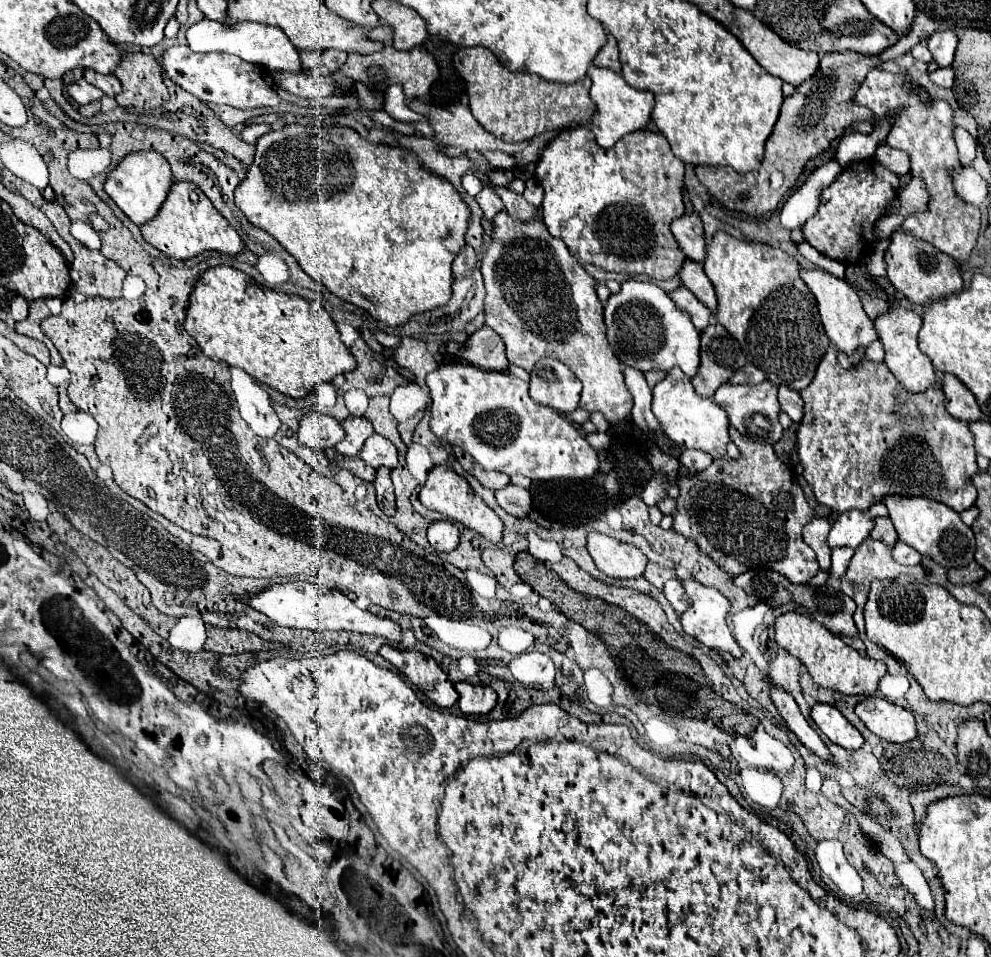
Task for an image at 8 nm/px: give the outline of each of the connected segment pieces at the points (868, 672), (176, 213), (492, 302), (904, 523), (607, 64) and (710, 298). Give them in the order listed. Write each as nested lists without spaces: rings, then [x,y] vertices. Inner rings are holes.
[[[799,612],[781,614],[775,620],[775,642],[807,666],[815,684],[843,692],[843,694],[871,696],[871,694],[875,694],[879,680],[887,674],[885,662],[873,660],[869,656],[861,656],[855,648],[847,646],[841,638],[837,638],[833,632],[829,632],[823,624],[803,616]]]
[[[173,182],[169,188],[169,194],[165,202],[161,204],[159,212],[145,224],[139,226],[145,242],[149,242],[153,248],[165,252],[171,258],[193,258],[201,254],[203,250],[217,250],[223,254],[237,254],[241,252],[243,240],[239,234],[235,234],[235,228],[229,226],[229,222],[223,218],[223,214],[209,202],[209,198],[191,182]],[[195,192],[199,196],[199,202],[191,202],[189,194]]]
[[[507,210],[497,212],[493,218],[491,242],[487,244],[483,260],[481,260],[481,274],[485,280],[485,292],[487,292],[485,294],[485,324],[501,336],[509,362],[531,372],[539,358],[549,356],[549,358],[561,360],[583,382],[579,406],[585,408],[587,412],[595,412],[595,410],[603,412],[611,424],[609,434],[615,440],[627,440],[627,436],[623,436],[617,430],[617,424],[631,414],[633,398],[625,386],[621,362],[615,356],[605,334],[607,328],[603,322],[603,304],[599,302],[595,292],[597,282],[591,274],[587,274],[583,264],[567,250],[565,242],[559,238],[553,238],[539,216],[523,222],[507,214]]]
[[[885,494],[883,504],[889,510],[889,518],[897,528],[899,540],[913,546],[923,556],[929,554],[943,568],[963,568],[973,560],[973,554],[975,554],[973,530],[965,526],[959,514],[949,506],[935,502],[931,498],[901,496],[901,494]]]
[[[607,38],[607,42],[599,50],[599,54],[593,58],[593,64],[595,66],[603,66],[603,68],[611,68],[615,72],[621,72],[619,50],[617,50],[617,40],[615,38]]]
[[[685,260],[681,270],[679,270],[679,278],[681,282],[703,302],[711,308],[711,312],[715,312],[717,308],[717,298],[715,298],[715,290],[713,290],[713,284],[709,282],[709,278],[705,276],[703,272],[703,266],[699,262],[693,262],[693,260]]]

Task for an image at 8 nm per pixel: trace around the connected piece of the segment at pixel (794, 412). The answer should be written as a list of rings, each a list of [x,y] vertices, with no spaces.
[[[781,386],[779,388],[779,402],[781,402],[783,412],[789,414],[793,422],[801,422],[801,418],[803,418],[803,400],[801,400],[797,390]]]

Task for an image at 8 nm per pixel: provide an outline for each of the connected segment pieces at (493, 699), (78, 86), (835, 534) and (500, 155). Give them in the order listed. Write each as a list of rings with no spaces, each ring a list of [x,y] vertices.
[[[457,682],[455,690],[459,692],[459,708],[465,714],[489,714],[497,704],[497,694],[489,686]]]
[[[81,78],[81,80],[75,82],[75,84],[67,84],[65,88],[67,88],[69,96],[71,96],[77,104],[89,104],[89,102],[93,102],[93,100],[101,100],[101,98],[103,98],[101,90],[97,90],[95,86],[91,86],[85,78]]]
[[[849,510],[839,514],[839,518],[835,520],[831,532],[829,532],[829,546],[837,548],[837,546],[851,546],[857,548],[873,530],[873,520],[861,512],[861,510]]]
[[[486,151],[482,154],[491,168],[513,169],[517,166],[517,161],[512,155],[500,151]]]

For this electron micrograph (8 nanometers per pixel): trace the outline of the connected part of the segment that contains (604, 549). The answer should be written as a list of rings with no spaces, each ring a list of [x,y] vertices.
[[[591,532],[587,536],[587,550],[595,566],[611,578],[643,576],[647,566],[647,558],[639,548],[601,532]]]

